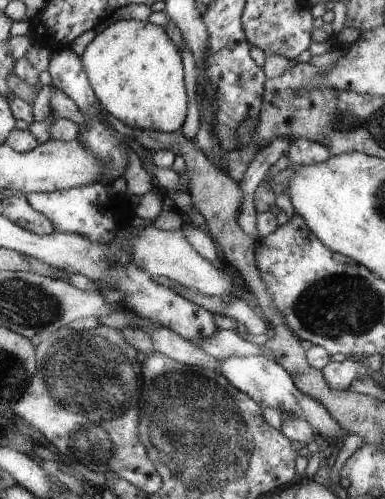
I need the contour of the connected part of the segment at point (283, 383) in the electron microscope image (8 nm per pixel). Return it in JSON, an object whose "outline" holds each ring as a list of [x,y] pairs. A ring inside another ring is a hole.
{"outline":[[[253,354],[253,356],[231,356],[225,360],[217,359],[217,362],[219,362],[219,373],[228,378],[235,389],[253,397],[263,408],[285,410],[301,420],[307,420],[313,428],[313,433],[318,435],[320,443],[327,449],[328,454],[340,450],[348,433],[338,424],[334,416],[331,416],[325,405],[298,389],[289,372],[273,358]]]}

